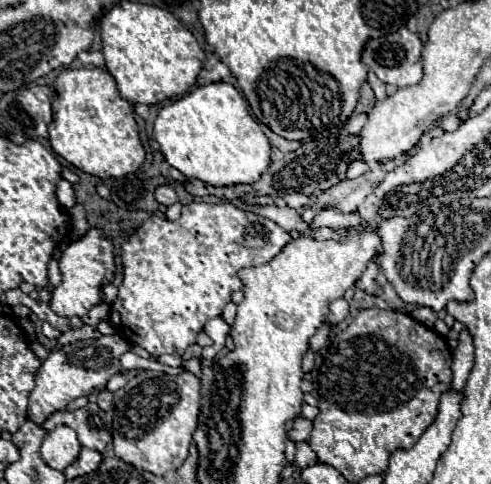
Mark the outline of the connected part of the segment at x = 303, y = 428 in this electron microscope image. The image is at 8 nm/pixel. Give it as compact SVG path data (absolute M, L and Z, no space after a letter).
M299 416L299 418L295 418L295 426L293 426L293 430L289 432L289 438L295 440L295 442L307 440L309 434L311 434L311 430L313 430L313 422Z

